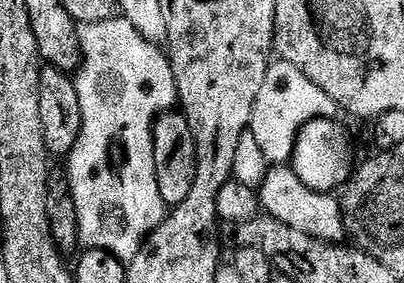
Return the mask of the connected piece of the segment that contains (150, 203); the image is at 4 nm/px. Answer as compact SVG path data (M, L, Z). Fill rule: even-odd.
M114 17L102 23L83 23L81 33L81 69L76 72L75 82L79 93L79 109L83 113L83 125L75 149L68 155L67 174L71 193L75 197L75 213L79 213L79 237L86 248L109 251L128 265L143 250L143 241L165 222L167 208L163 197L159 197L159 181L155 181L155 145L153 125L158 115L174 110L178 106L177 82L168 54L158 44L147 41L123 17ZM113 135L125 135L129 147L125 150L129 167L123 173L109 175L109 159L105 159L105 147Z

